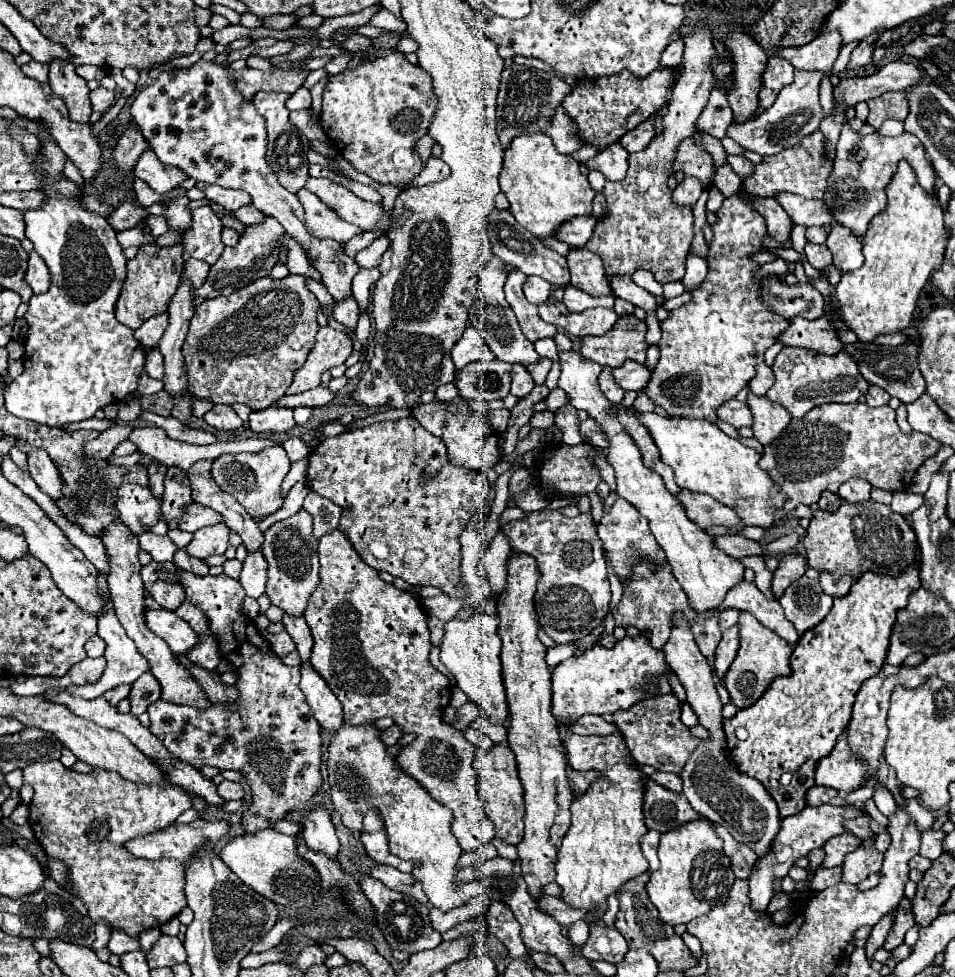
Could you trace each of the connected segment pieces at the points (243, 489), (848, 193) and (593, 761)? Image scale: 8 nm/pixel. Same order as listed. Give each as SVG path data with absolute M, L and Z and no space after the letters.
M270 446L254 454L224 454L214 462L214 480L220 484L226 492L230 492L244 510L260 520L270 514L274 514L282 506L282 480L286 478L290 470L290 458L284 452L282 446Z
M844 113L844 126L840 140L838 140L838 148L836 148L834 170L828 176L828 190L824 194L824 202L834 212L836 222L850 228L856 236L864 236L870 220L886 208L884 188L888 186L890 178L896 174L898 162L906 160L906 158L908 158L910 166L914 168L920 186L928 192L934 192L936 172L934 172L932 164L926 160L924 146L916 136L906 134L906 132L896 138L886 138L878 132L862 136L860 132L856 132L848 126L848 119Z
M614 732L610 736L568 734L562 742L566 746L570 768L578 772L586 772L586 770L600 772L600 776L590 784L590 788L582 796L574 798L570 808L572 826L562 840L562 846L558 848L558 860L556 860L556 882L562 888L562 900L574 908L588 908L590 914L586 916L586 920L594 922L598 918L592 914L592 906L604 904L606 898L610 894L616 894L624 882L648 870L648 860L642 856L642 850L640 850L640 838L648 832L644 824L644 814L642 814L644 776L640 766L634 762L624 742L624 736L620 732Z

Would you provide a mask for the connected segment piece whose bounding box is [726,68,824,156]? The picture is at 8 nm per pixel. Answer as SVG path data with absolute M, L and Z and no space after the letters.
M796 68L794 70L794 82L780 90L772 108L768 108L756 120L746 120L746 124L730 124L726 134L734 142L738 142L742 148L758 152L760 156L778 154L784 148L798 144L804 136L818 130L818 126L824 118L824 112L822 112L822 106L820 106L820 100L818 100L822 76L824 74L820 70L800 70L800 68Z

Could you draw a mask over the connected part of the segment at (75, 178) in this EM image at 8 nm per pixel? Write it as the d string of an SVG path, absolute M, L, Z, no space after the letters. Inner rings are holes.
M70 160L66 162L63 173L69 180L76 183L81 189L84 188L83 187L84 179L80 174L80 171L78 170L78 168L76 168L76 166L74 166L74 164L70 162Z

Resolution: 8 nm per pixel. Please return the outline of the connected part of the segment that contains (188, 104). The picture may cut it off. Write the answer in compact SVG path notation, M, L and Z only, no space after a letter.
M200 58L190 68L164 70L150 86L138 92L130 106L130 116L160 162L180 168L188 178L248 192L252 204L266 216L276 218L288 236L304 248L304 254L322 274L322 284L334 300L352 294L352 278L358 272L356 262L344 254L336 240L316 238L306 232L298 196L278 184L266 162L268 140L264 116L238 92L228 68Z

